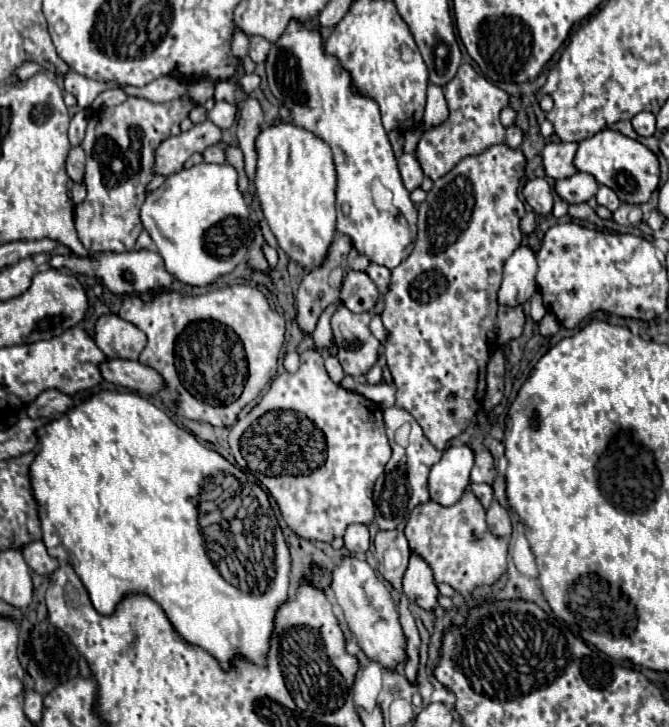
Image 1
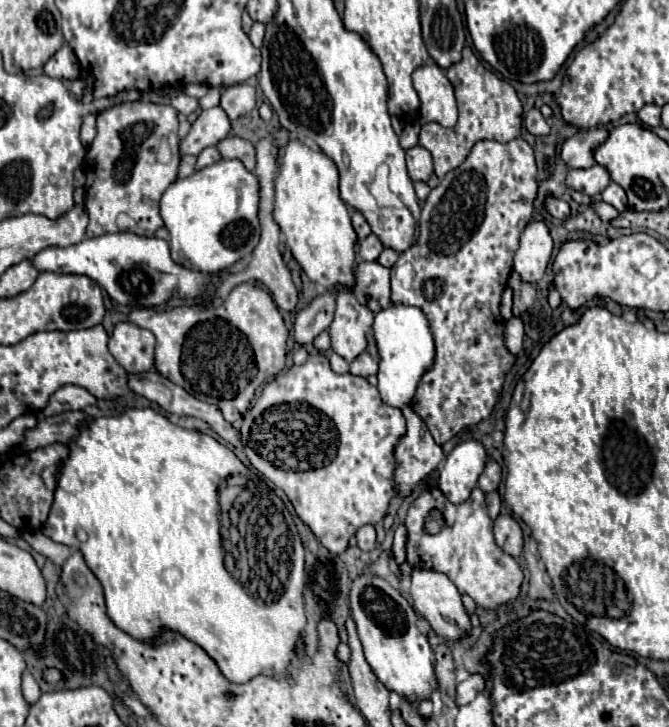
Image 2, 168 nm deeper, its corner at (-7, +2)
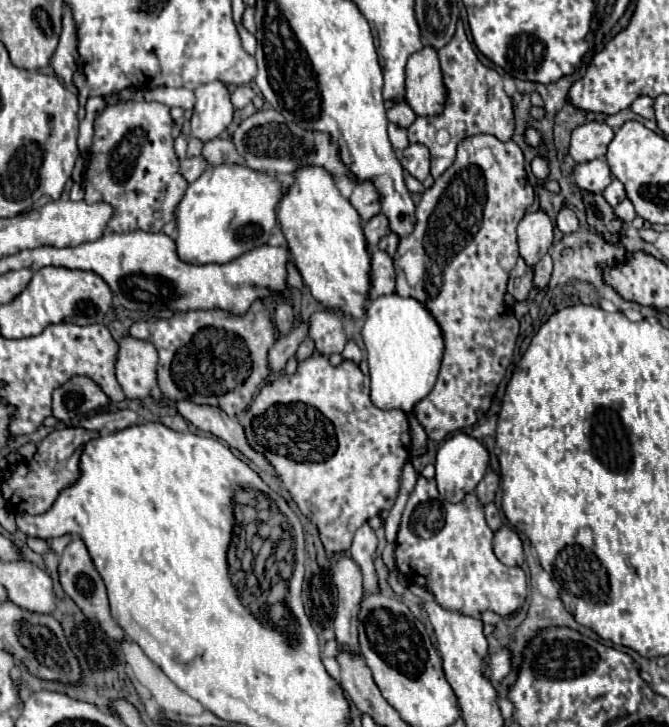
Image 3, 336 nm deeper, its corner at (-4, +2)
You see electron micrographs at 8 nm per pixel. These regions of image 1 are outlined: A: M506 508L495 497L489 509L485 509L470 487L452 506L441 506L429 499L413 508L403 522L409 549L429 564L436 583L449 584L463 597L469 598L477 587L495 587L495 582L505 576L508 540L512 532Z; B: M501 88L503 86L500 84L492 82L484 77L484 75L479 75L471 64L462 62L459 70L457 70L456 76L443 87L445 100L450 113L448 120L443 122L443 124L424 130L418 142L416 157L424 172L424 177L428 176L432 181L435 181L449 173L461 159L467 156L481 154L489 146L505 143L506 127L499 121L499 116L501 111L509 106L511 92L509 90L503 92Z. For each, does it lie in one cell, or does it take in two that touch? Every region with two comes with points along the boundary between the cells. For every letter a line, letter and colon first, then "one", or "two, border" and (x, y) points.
A: two, border (486, 509), (485, 522), (488, 529), (498, 537), (506, 537), (508, 539)
B: one

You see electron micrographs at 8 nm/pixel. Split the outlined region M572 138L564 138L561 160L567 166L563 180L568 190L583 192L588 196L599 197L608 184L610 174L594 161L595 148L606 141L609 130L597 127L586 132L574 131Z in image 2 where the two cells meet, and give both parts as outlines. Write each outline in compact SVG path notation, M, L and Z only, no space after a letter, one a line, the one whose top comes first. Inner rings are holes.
M597 127L586 132L574 131L572 138L564 138L562 143L561 160L567 169L591 168L594 164L595 148L606 141L609 130L605 127Z
M598 163L591 168L568 169L563 180L568 190L583 192L592 197L599 197L611 182L608 171Z

